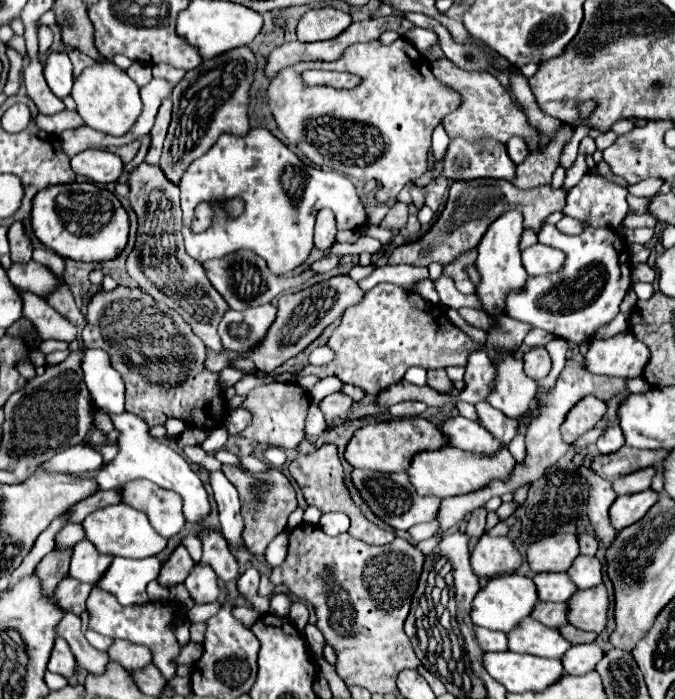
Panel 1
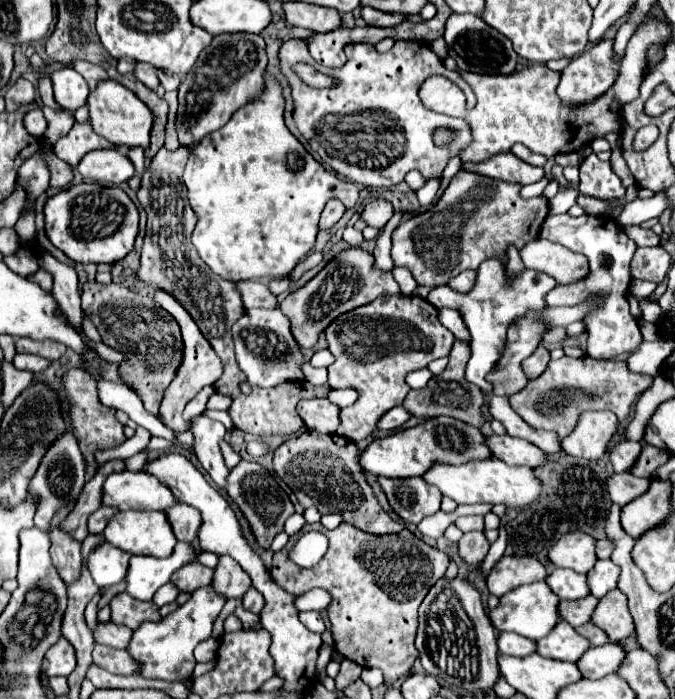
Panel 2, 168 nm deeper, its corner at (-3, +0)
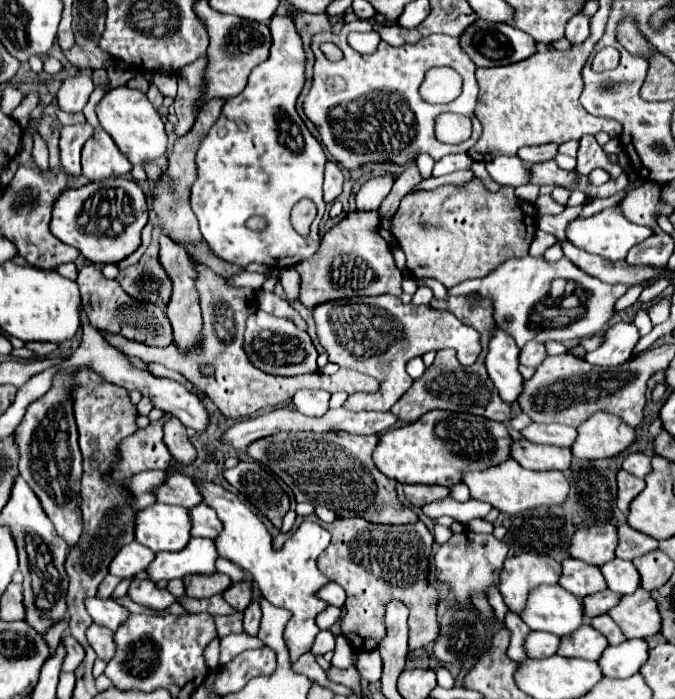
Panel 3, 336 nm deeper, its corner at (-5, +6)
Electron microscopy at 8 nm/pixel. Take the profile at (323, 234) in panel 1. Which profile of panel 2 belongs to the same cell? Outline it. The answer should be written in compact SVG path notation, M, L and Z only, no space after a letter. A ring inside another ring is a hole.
M329 200L329 202L325 204L325 208L323 208L319 228L321 228L321 230L331 228L331 226L333 226L341 216L343 216L343 212L345 212L345 206L341 206L339 200Z

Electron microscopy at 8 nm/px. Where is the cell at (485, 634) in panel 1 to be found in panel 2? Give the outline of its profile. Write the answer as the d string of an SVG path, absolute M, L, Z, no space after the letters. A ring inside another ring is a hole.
M501 632L497 646L499 646L499 652L509 654L509 656L519 656L519 658L525 658L537 652L537 642L525 636L517 636L513 632Z

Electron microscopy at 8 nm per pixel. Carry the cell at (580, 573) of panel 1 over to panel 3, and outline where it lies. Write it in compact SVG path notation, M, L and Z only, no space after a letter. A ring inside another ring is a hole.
M613 558L601 566L601 574L607 582L607 588L617 594L633 594L639 586L639 572L633 562Z

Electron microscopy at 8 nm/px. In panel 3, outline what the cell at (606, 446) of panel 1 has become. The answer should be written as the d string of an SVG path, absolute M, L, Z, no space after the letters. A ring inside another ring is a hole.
M633 452L623 460L623 470L627 470L633 476L645 478L647 472L651 470L651 458L643 452Z

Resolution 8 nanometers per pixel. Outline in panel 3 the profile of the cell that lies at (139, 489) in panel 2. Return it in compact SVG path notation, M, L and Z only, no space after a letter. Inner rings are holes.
M167 474L165 482L155 488L155 498L157 502L177 504L183 508L191 508L201 502L193 482L189 480L189 476L183 476L183 474Z

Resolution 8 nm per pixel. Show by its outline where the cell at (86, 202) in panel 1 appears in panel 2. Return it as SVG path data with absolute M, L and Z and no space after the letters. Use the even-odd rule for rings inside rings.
M93 182L61 190L45 204L45 232L53 246L81 264L117 262L125 258L139 232L139 212L133 200L119 186L101 186Z

